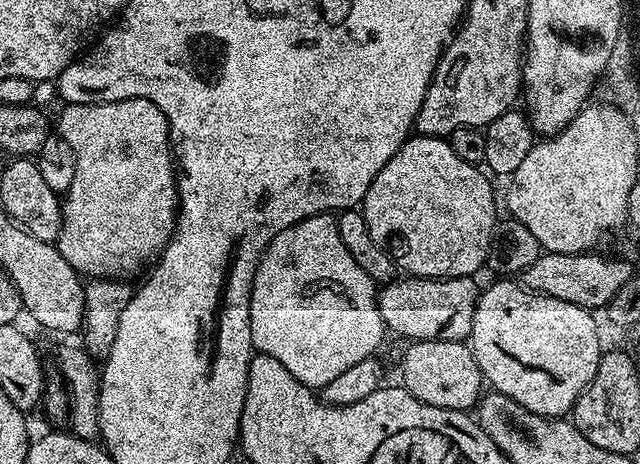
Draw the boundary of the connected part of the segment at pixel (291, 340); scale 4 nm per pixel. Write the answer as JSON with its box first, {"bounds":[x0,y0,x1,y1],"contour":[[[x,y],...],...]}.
{"bounds":[250,214,386,390],"contour":[[[328,214],[306,218],[286,230],[282,230],[282,234],[278,234],[272,239],[268,243],[268,249],[261,254],[260,260],[256,264],[252,297],[250,298],[252,347],[259,355],[269,356],[276,359],[277,362],[282,362],[282,366],[286,366],[286,370],[290,370],[290,374],[294,374],[294,378],[298,378],[298,382],[302,382],[307,388],[323,390],[330,382],[334,382],[334,378],[338,378],[338,374],[350,370],[350,366],[379,353],[380,343],[383,342],[384,336],[386,337],[386,329],[382,322],[382,314],[376,305],[377,295],[378,285],[376,281],[370,278],[370,274],[366,274],[366,270],[362,270],[362,266],[358,266],[358,262],[354,262],[354,258],[350,258],[346,246],[342,246],[342,238],[338,238],[338,226],[335,219]]]}

